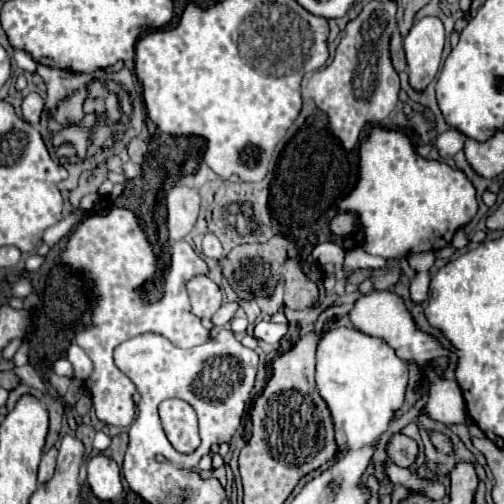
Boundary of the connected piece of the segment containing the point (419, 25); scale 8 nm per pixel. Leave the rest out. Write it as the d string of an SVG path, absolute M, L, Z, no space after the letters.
M437 17L419 19L403 39L409 83L423 89L439 71L441 51L445 43L443 23Z

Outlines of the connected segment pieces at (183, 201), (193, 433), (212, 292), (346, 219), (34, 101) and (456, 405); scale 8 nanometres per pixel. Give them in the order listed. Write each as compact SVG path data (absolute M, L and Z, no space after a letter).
M177 183L167 195L167 227L169 241L179 241L187 237L193 229L201 207L201 195L195 187Z
M165 399L159 405L159 417L169 443L183 455L191 455L199 447L197 415L187 401Z
M199 275L199 277L193 277L187 285L187 291L189 291L189 297L191 297L191 307L193 307L193 313L197 317L211 317L219 307L221 307L221 301L223 301L223 291L219 289L217 283L213 283L209 277L205 275Z
M339 213L331 219L331 229L335 235L349 235L353 231L353 225L355 225L355 217L351 213Z
M29 93L21 103L21 115L25 121L29 121L33 127L39 127L39 117L43 109L43 99L37 93Z
M429 363L421 367L421 373L427 379L429 387L429 399L425 403L429 417L445 425L467 425L469 419L465 413L465 401L459 385L455 381L439 377Z

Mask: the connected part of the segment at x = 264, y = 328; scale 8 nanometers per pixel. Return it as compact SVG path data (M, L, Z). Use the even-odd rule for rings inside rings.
M259 321L253 327L253 337L255 339L263 339L271 345L278 347L281 337L287 333L287 325L279 325L279 323L271 323L271 321Z

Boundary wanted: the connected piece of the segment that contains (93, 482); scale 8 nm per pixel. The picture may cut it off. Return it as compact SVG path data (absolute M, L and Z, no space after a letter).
M103 453L87 461L87 481L101 501L117 499L123 491L119 481L119 465Z

